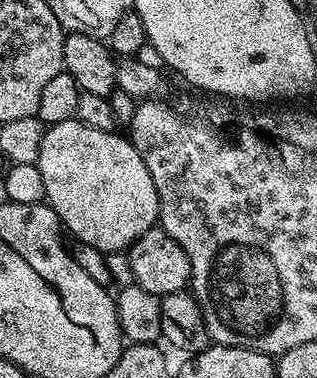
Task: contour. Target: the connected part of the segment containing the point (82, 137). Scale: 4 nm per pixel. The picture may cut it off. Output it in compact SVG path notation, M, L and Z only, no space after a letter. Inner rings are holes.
M77 119L51 125L47 128L44 139L40 143L40 155L36 164L40 171L40 176L44 178L46 201L50 208L56 211L56 215L59 221L62 222L65 232L73 240L88 243L92 247L99 249L101 253L120 253L129 250L134 241L140 239L140 235L144 235L144 231L148 231L158 225L158 196L156 195L156 187L152 183L152 175L148 175L148 167L144 167L144 159L136 151L134 144L123 134L121 137L118 131L100 131L96 127L88 127Z

